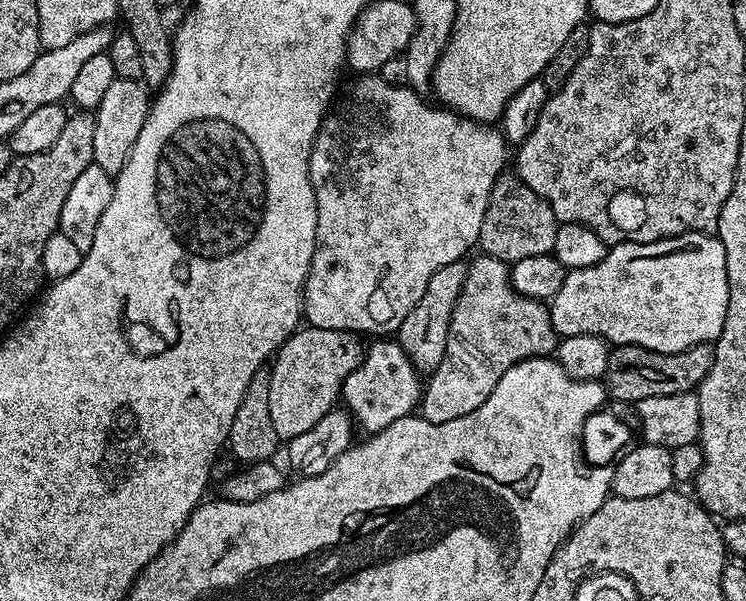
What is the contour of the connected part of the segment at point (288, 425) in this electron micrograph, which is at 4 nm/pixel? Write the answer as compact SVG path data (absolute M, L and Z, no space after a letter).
M307 325L297 329L291 338L276 353L270 371L270 418L273 419L274 432L282 442L298 437L303 431L310 430L319 419L339 403L346 378L364 360L365 347L357 333L348 331L322 330Z

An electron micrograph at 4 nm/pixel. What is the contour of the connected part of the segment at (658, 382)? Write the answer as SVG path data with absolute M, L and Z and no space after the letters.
M621 344L613 347L608 355L608 365L603 383L612 400L621 400L635 406L642 398L658 398L662 394L682 394L699 389L714 366L715 347L699 344L678 354L658 354L642 346Z

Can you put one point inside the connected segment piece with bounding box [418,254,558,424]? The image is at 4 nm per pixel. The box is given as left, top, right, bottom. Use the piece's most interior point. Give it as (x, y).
(493, 327)

